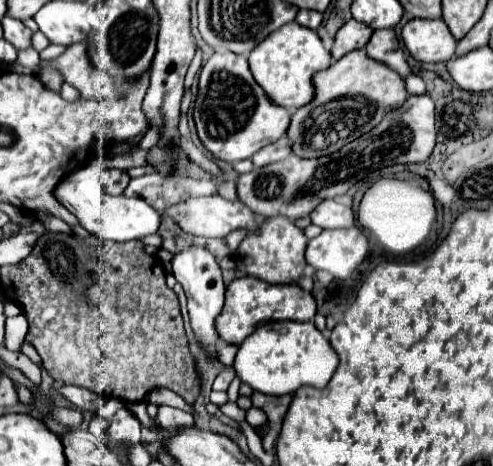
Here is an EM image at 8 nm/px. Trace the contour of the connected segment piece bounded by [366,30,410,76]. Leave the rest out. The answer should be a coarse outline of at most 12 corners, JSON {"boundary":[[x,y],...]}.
{"boundary":[[376,30],[366,44],[372,60],[408,76],[394,30]]}

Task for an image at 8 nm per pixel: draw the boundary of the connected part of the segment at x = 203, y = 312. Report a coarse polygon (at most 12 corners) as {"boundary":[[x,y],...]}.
{"boundary":[[204,246],[174,254],[192,328],[208,350],[224,306],[222,270]]}

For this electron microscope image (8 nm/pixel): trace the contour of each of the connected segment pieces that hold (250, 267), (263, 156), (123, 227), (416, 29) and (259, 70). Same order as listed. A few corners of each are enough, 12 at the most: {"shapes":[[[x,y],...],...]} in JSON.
{"shapes":[[[290,218],[248,234],[236,270],[270,284],[304,276],[306,236]],[[286,136],[262,148],[252,158],[254,166],[268,166],[290,156]],[[64,178],[54,196],[104,240],[156,234],[160,214],[142,198],[80,194]],[[408,20],[402,40],[418,62],[446,62],[456,40],[444,20]],[[290,22],[248,58],[280,106],[314,96],[312,76],[332,64],[314,30]]]}

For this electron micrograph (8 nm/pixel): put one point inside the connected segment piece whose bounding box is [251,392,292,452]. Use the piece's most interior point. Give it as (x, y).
(275, 407)

